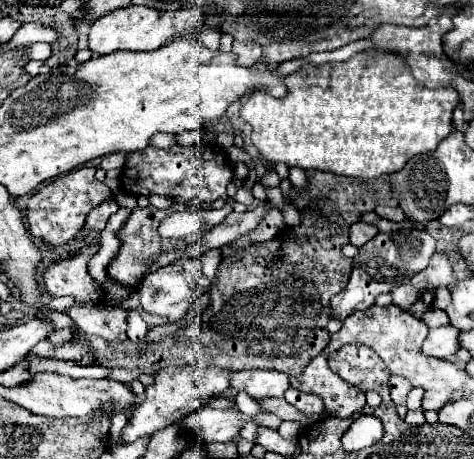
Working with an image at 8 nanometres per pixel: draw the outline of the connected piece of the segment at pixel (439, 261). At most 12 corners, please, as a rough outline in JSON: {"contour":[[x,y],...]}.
{"contour":[[435,251],[431,263],[409,283],[391,291],[393,303],[421,317],[431,293],[453,285],[447,251]]}

